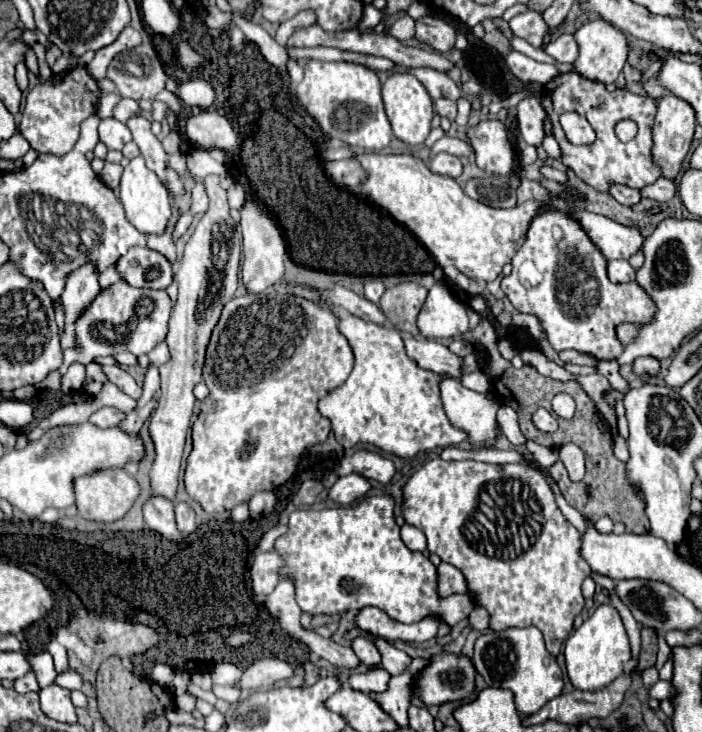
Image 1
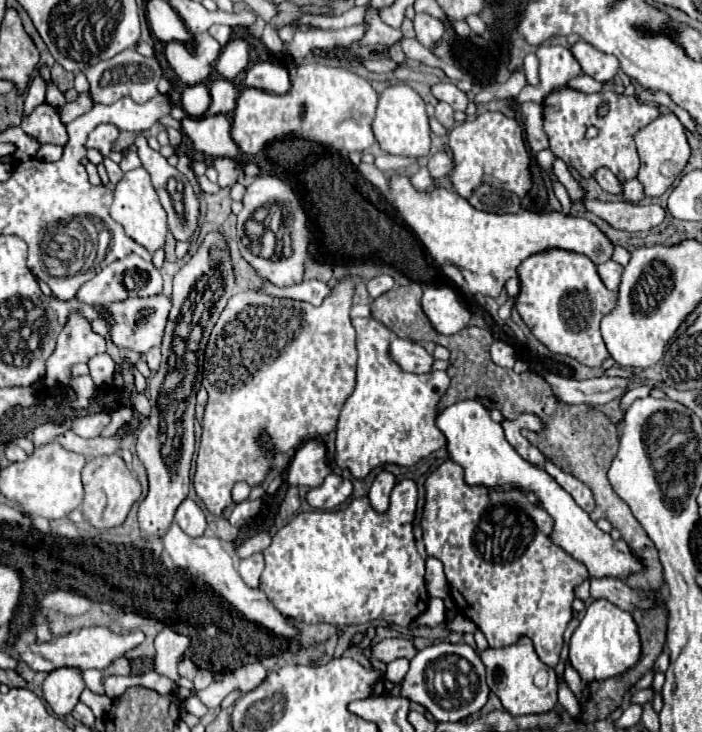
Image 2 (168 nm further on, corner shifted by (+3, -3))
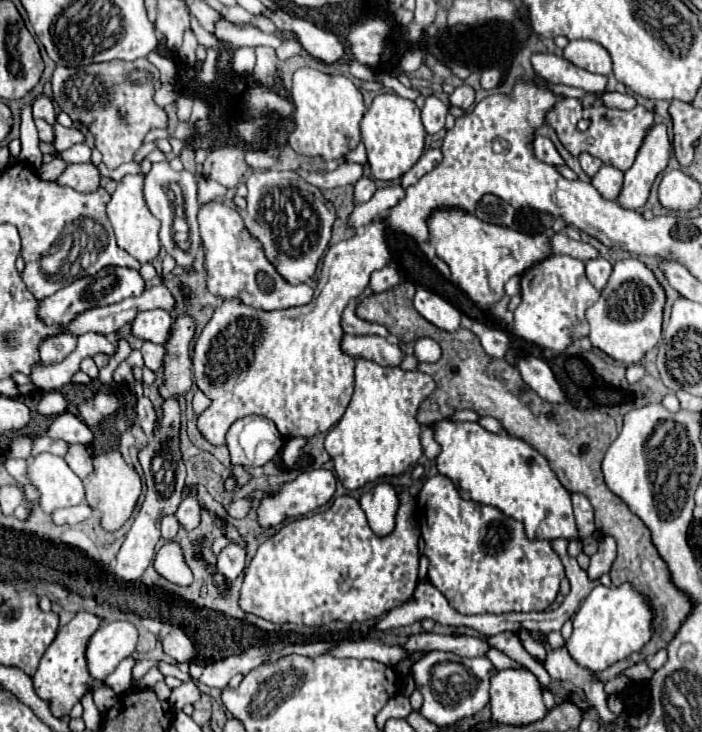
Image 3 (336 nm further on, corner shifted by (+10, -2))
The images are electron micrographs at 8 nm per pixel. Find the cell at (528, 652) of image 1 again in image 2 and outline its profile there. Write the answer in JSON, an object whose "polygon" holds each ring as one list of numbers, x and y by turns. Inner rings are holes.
{"polygon":[[521,635,515,643,507,645,507,647,487,647,483,651,479,651,479,657,485,665,485,675,487,675,487,685,489,689,501,699,503,707,511,713,511,715,531,715,531,713,545,713,551,711,557,705,557,675,555,671,545,665,535,647,533,641,527,635],[539,669,545,669,549,673,549,683,545,687,537,687,533,683,533,677]]}

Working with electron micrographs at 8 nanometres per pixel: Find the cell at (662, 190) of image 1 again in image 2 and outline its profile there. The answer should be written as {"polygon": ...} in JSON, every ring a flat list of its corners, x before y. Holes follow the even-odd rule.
{"polygon":[[639,179,625,181,625,183,623,183,623,197,625,197,629,203,641,203,643,197,645,197,645,191,643,191,641,181,639,181]]}

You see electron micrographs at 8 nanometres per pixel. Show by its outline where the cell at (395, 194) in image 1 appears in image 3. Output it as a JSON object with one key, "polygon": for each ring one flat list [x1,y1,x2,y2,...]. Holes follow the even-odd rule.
{"polygon":[[436,210,430,216,430,246,436,248,436,254,450,266,450,281,462,288,470,300,476,304,496,304,504,298,504,284,514,276,530,268,540,256,546,258,550,252,548,238,542,234,542,244,536,238,530,238,518,230,506,230,502,226,490,226,482,220,478,220,474,214,462,214,462,210],[444,212,454,212,444,220]]}

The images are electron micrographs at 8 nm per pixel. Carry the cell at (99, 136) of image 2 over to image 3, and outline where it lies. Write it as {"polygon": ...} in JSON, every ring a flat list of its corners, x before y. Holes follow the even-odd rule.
{"polygon":[[58,122,54,124,54,146,56,146,58,152,64,152,64,150,68,150,70,146,74,146,78,142,84,142,84,136,82,136,80,130,64,128]]}

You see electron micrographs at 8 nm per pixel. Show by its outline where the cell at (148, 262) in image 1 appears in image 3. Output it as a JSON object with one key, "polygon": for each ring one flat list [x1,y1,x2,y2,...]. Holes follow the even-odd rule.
{"polygon":[[108,266,106,270,100,270,94,278,74,280,72,284,64,286,56,294,40,300,40,304,38,304,38,318,46,326,64,326,64,324,72,322,78,314,82,314,82,312,86,312,90,308,108,306,108,304,120,302,124,298,138,296,138,294,142,294,144,288,146,288,146,282,140,278,140,274,136,270,122,270,122,268,116,268,116,266]]}

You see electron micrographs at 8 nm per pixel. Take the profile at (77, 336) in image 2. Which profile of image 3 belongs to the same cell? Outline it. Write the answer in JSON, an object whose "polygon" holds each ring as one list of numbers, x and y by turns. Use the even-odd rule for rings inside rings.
{"polygon":[[58,334,54,338,48,338,40,346,40,360,44,364,56,364,64,360,72,350,76,348,76,338,70,334]]}

